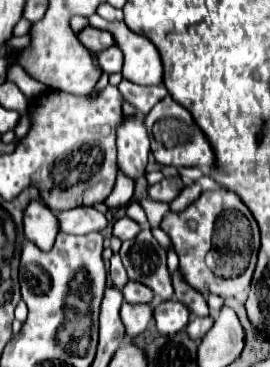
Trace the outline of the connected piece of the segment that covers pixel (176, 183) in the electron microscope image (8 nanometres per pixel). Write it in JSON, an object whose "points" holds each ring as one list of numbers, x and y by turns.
{"points":[[168,176,164,180,160,180,154,186,148,186,148,196,152,200,162,200,162,202,172,202,178,192,184,188,184,182,180,180,180,176]]}

